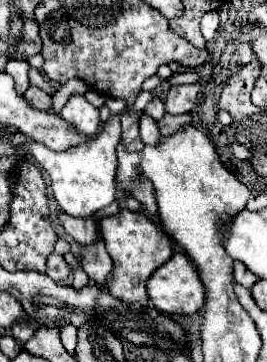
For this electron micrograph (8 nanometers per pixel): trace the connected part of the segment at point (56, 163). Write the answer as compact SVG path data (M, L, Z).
M110 115L104 125L104 133L84 145L72 147L64 153L52 153L38 143L18 145L16 155L28 157L28 153L38 161L38 165L48 173L50 187L56 203L64 213L72 217L92 217L96 211L108 207L116 199L116 145L120 141L120 115Z

